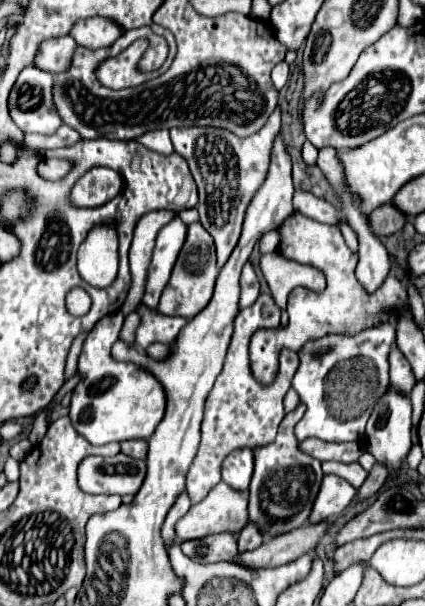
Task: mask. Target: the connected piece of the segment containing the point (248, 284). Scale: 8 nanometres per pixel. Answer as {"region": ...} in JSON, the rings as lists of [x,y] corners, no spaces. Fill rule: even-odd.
{"region":[[[247,262],[245,268],[243,268],[243,274],[241,274],[241,308],[247,308],[251,306],[259,296],[259,282],[257,282],[257,274],[253,270],[253,264]]]}

